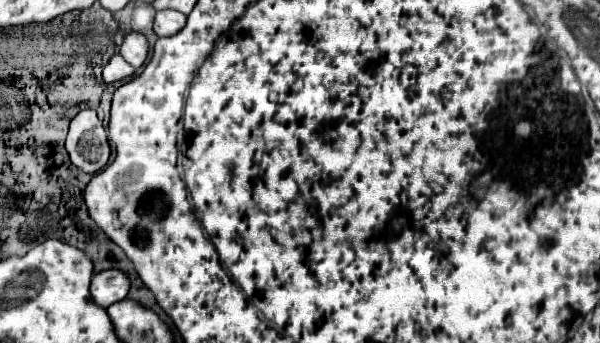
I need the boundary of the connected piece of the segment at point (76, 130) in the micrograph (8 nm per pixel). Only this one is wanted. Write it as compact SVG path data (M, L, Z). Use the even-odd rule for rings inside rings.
M82 110L72 118L66 152L70 154L72 164L88 174L96 174L108 164L112 154L108 134L94 110Z

